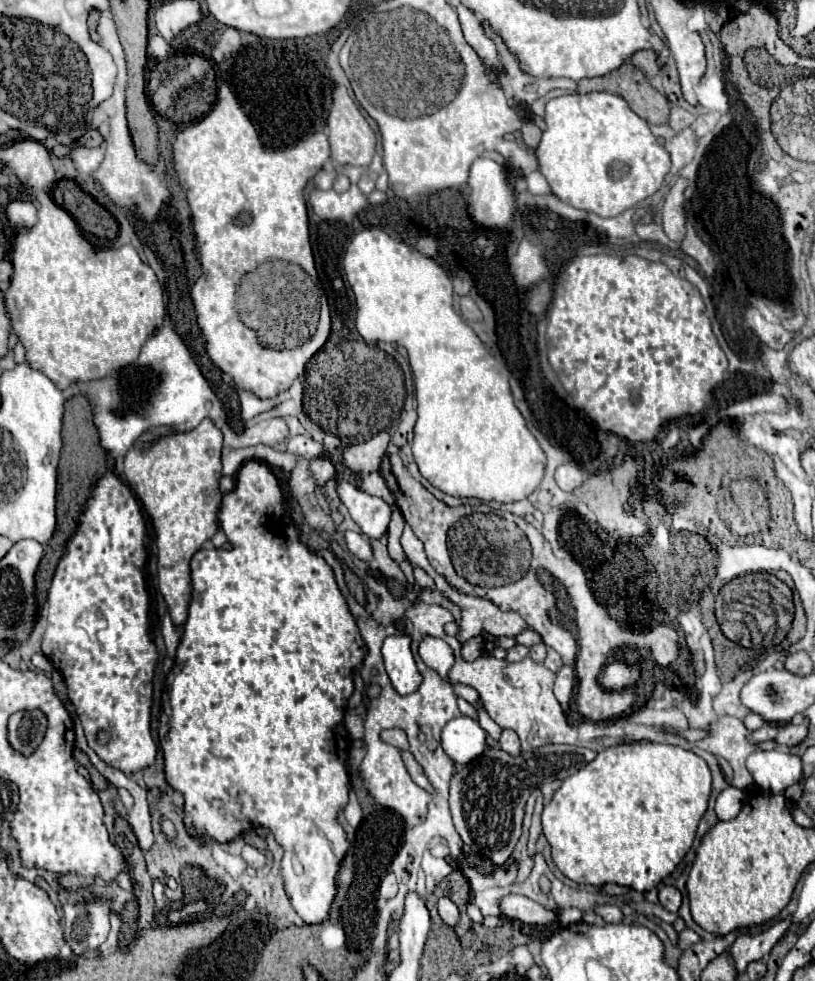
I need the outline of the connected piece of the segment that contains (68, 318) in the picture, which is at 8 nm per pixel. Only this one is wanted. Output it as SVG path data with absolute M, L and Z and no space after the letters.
M48 195L40 201L38 223L32 229L20 231L14 239L14 275L4 293L12 333L24 343L30 367L46 373L60 389L78 379L102 379L110 371L136 363L144 341L164 319L162 287L154 271L140 261L136 249L122 245L120 249L108 249L108 259L102 259L102 255L104 251L96 251L86 241L72 215L62 211Z

